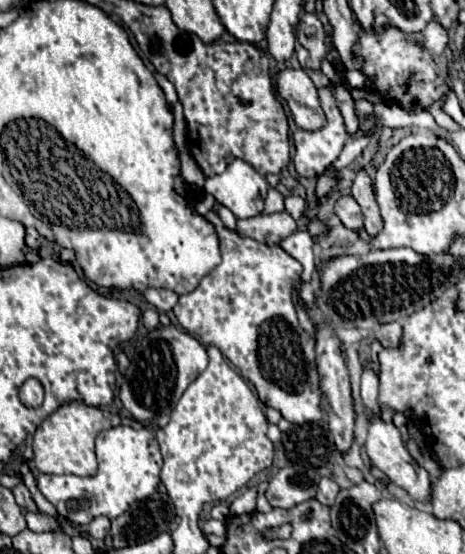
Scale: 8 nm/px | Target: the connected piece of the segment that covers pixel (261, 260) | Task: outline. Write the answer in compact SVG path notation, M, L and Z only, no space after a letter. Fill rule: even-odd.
M209 210L205 216L217 228L223 260L201 280L197 290L179 296L179 302L173 308L177 322L183 326L183 330L197 336L205 346L217 346L221 354L229 358L235 368L241 370L243 378L247 378L255 386L261 402L269 408L279 410L285 420L293 424L321 420L323 408L319 374L315 368L315 328L299 300L297 290L293 288L293 284L297 286L299 272L303 270L301 264L281 246L265 246L251 238L239 236L235 230L227 230L213 210Z

